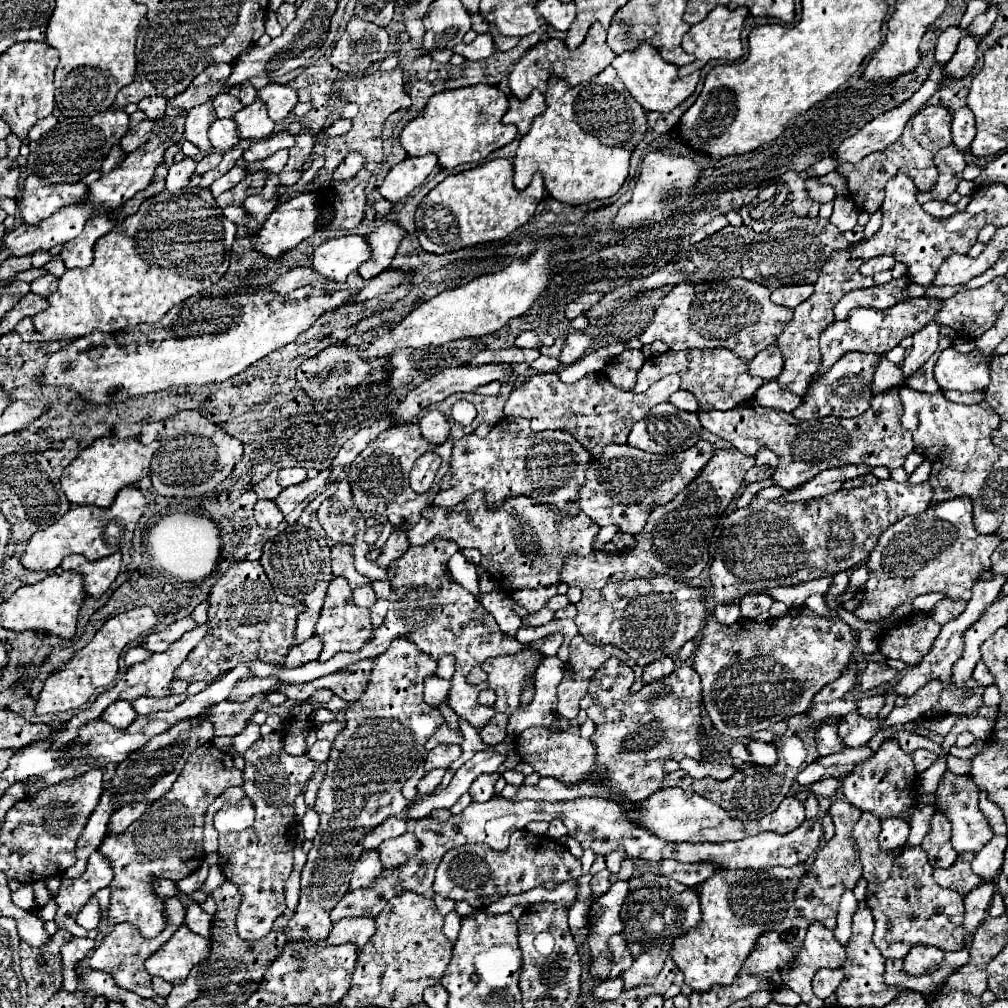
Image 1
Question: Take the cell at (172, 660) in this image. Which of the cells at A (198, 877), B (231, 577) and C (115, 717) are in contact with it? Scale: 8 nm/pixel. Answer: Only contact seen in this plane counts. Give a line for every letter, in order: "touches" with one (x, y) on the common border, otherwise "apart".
A: apart
B: touches (192, 649)
C: touches (113, 703)

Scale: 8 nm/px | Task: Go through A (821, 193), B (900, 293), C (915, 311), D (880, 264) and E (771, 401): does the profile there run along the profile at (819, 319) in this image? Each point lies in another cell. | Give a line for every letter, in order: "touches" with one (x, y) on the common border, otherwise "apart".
A: apart
B: touches (845, 295)
C: touches (819, 350)
D: touches (862, 272)
E: touches (787, 389)

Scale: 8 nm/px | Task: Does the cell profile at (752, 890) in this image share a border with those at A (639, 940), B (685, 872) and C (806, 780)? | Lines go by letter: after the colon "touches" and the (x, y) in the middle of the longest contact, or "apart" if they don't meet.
A: touches (698, 922)
B: touches (705, 879)
C: apart

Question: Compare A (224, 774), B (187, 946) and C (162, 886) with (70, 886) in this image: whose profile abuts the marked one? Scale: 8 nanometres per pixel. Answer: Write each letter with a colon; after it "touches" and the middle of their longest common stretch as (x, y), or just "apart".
A: touches (110, 863)
B: apart
C: apart

